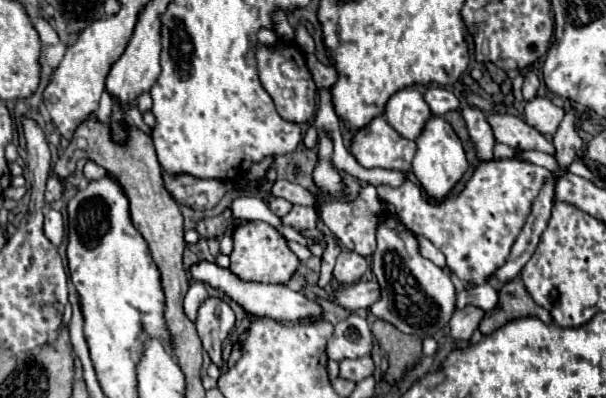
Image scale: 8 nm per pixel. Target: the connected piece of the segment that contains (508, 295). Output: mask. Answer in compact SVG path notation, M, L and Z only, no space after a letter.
M515 277L499 289L499 303L491 313L489 311L485 313L485 317L479 323L479 331L483 335L489 335L495 329L499 329L501 325L505 325L513 319L521 319L521 317L537 317L547 325L551 323L549 311L541 309L527 293L523 281L519 277Z

